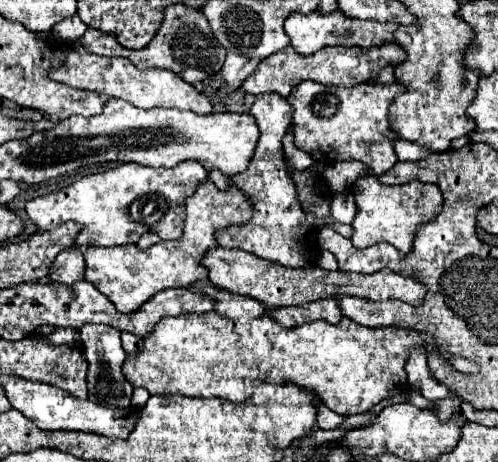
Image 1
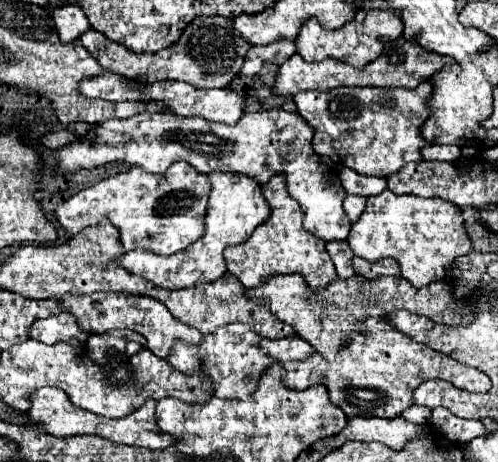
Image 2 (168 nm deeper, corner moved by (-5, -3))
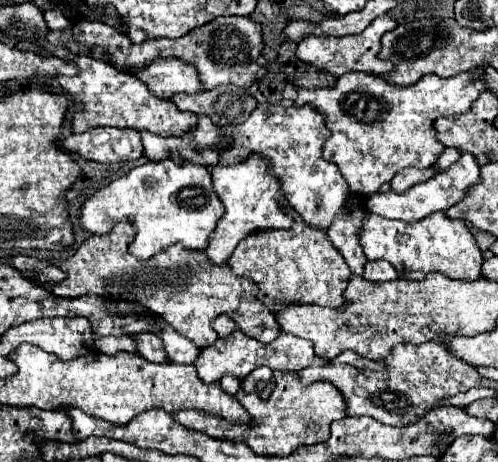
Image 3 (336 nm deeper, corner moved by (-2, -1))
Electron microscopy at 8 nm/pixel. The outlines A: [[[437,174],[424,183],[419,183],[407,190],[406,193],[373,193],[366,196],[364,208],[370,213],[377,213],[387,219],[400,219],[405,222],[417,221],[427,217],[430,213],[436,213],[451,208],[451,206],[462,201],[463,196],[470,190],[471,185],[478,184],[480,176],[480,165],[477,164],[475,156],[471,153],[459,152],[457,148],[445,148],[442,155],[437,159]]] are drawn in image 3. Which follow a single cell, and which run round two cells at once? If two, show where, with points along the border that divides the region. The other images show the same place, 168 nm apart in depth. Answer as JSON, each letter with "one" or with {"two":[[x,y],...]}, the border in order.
{"A":{"two":[[462,153],[452,164],[438,171]]}}

